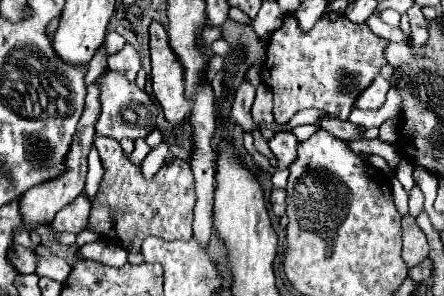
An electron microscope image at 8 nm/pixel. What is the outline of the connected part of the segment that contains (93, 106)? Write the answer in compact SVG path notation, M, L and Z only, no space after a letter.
M93 82L91 86L87 86L87 98L85 98L85 110L83 110L83 116L77 124L77 132L73 136L73 142L69 146L69 152L65 156L65 170L49 180L49 182L41 182L37 186L33 186L31 190L27 190L21 198L21 210L23 210L23 216L25 220L31 224L31 228L37 228L39 224L45 224L49 220L53 220L53 216L57 214L57 210L61 210L65 204L73 202L73 198L77 198L77 194L85 188L85 176L87 176L87 154L93 146L93 138L95 138L95 124L99 120L99 114L101 114L101 90L99 90L99 84Z

